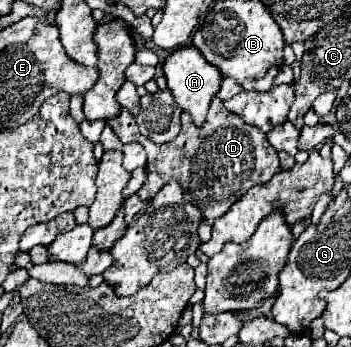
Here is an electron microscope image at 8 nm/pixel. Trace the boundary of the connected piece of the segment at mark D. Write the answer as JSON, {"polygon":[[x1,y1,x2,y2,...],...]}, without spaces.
{"polygon":[[217,97,213,99,207,121,201,127,193,125,189,113,181,115,181,125,183,129,177,139,165,145,155,145,141,135,139,143,147,151,147,179,139,191,141,199,155,197,155,193,173,179,189,179,189,191,199,185,199,209,203,211,203,219,213,223,225,215,229,207,251,187,257,183,267,183,279,171,277,151,273,151,273,147,265,141,265,133,227,111,223,101]]}

